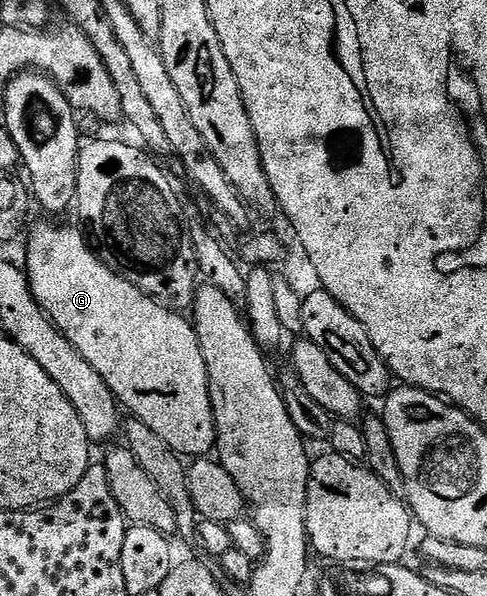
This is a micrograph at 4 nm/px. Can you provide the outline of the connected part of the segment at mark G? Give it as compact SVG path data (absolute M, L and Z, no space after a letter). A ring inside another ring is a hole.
M61 222L49 223L53 224L37 224L34 228L32 225L27 232L29 241L25 244L23 271L29 277L29 288L33 291L35 302L39 302L41 309L48 314L49 321L65 335L67 342L71 342L71 346L75 346L75 350L79 350L79 354L83 354L83 358L87 358L87 362L91 362L91 366L100 374L103 382L107 382L107 386L113 391L113 396L118 405L126 413L129 411L129 414L132 414L136 419L142 420L147 426L151 426L151 430L155 430L155 434L159 434L159 438L163 438L163 442L167 442L167 446L171 446L171 450L175 450L178 456L182 458L208 457L214 451L217 442L217 427L213 421L213 403L209 397L207 366L203 362L203 350L199 350L199 342L192 323L186 317L184 320L181 317L184 315L180 311L171 309L166 304L159 303L155 298L143 294L143 290L131 286L131 282L127 282L119 274L111 271L87 243L80 227L77 227L78 229L68 228L65 224L57 224Z

